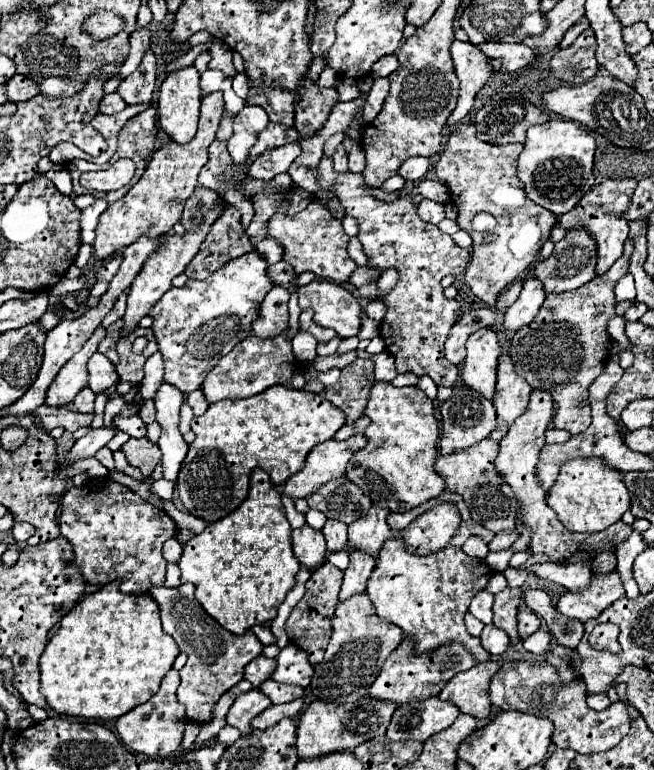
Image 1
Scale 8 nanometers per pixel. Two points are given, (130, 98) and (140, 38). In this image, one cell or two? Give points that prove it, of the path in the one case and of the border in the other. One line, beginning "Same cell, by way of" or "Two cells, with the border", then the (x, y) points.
Two cells, with the border (120, 80), (128, 77), (134, 70), (137, 70), (143, 55), (150, 48)

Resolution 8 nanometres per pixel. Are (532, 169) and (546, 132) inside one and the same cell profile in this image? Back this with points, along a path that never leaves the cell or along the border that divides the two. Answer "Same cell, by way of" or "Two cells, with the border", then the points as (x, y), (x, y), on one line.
Same cell, by way of (542, 151)

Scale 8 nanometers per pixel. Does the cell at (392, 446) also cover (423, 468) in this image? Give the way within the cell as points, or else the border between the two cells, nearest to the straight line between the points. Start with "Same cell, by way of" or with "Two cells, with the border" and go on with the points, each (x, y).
Same cell, by way of (405, 466)

